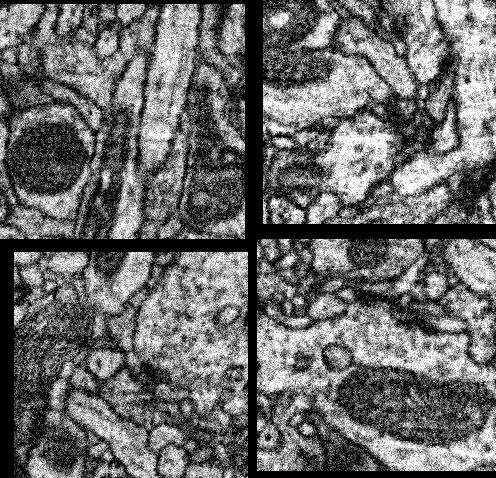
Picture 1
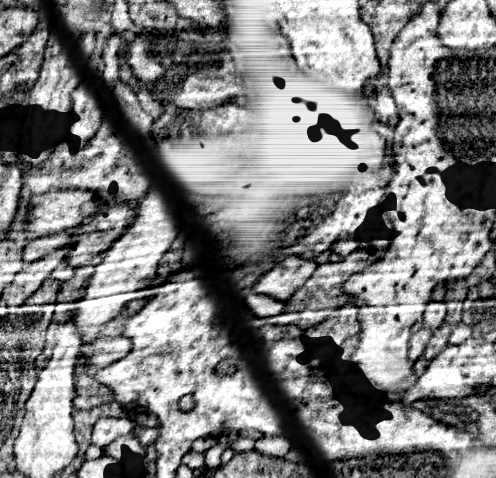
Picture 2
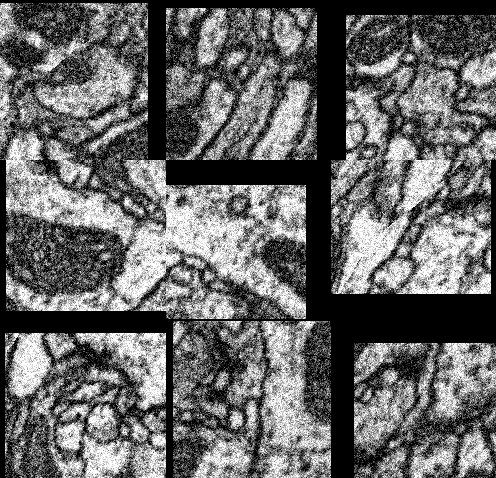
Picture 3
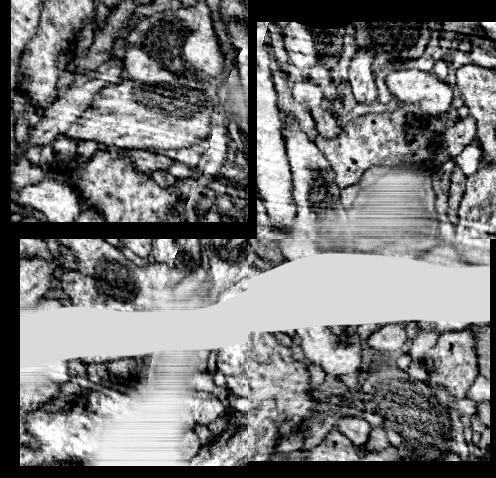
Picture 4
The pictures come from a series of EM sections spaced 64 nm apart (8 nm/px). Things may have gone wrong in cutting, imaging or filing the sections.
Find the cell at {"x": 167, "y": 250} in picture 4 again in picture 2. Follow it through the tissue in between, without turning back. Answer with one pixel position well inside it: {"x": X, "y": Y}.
{"x": 291, "y": 274}

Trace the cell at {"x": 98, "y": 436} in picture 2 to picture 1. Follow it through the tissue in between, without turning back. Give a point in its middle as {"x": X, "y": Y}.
{"x": 165, "y": 436}

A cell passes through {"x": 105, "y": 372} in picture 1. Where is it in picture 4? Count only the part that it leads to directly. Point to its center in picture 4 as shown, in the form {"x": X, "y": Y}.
{"x": 355, "y": 429}

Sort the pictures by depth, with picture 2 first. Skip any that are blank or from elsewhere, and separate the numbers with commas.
2, 3, 1, 4

